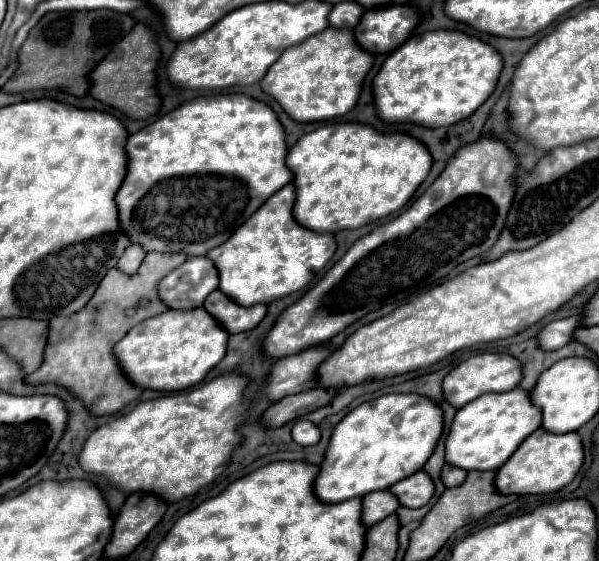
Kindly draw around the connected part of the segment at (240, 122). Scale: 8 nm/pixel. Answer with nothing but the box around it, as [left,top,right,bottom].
[117,94,293,256]

